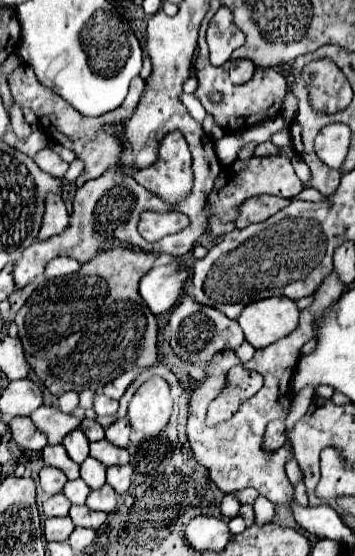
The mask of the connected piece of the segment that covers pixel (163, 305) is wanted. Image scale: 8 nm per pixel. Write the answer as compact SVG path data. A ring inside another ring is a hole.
M171 264L157 266L141 278L139 294L155 316L163 314L177 304L187 276L185 268L175 268Z

